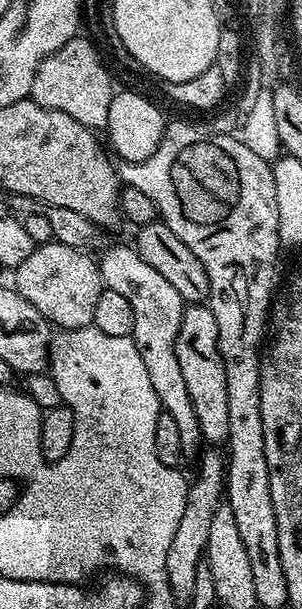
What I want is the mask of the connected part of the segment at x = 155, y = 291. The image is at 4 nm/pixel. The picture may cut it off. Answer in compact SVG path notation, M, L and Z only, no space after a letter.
M118 245L108 248L98 259L103 286L119 292L129 304L133 315L133 331L131 337L136 349L147 368L148 379L156 393L159 406L163 412L172 415L176 427L180 430L180 445L183 458L195 458L200 451L202 440L199 431L199 419L188 398L188 387L185 386L184 375L181 374L179 360L175 355L176 336L179 335L180 323L186 302L172 283L160 273L153 270L133 247Z

